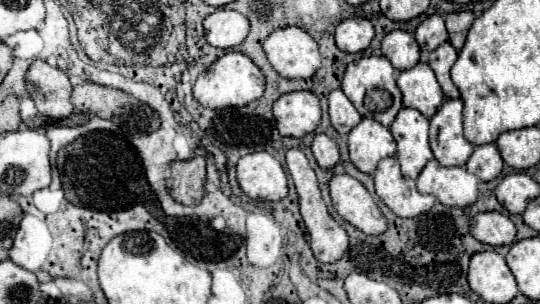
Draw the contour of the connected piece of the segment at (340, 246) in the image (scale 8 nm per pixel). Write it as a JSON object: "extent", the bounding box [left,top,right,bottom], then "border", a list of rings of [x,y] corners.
{"extent":[286,150,348,262],"border":[[[288,150],[286,152],[286,164],[288,164],[288,170],[292,174],[292,180],[296,184],[296,192],[300,196],[300,214],[304,218],[304,224],[308,228],[308,234],[310,234],[310,246],[312,246],[312,252],[316,256],[318,262],[336,262],[344,256],[344,252],[348,250],[348,234],[346,230],[330,216],[324,200],[322,200],[322,192],[320,192],[320,186],[318,186],[318,178],[316,178],[316,172],[312,170],[308,158],[304,156],[302,150]]]}

